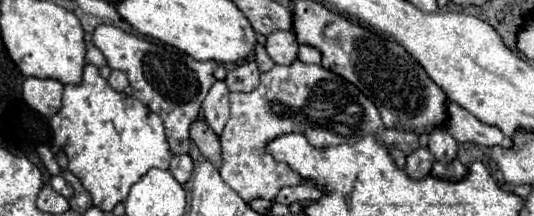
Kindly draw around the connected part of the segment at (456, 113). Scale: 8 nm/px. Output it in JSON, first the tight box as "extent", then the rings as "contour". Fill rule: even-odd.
{"extent":[444,102,512,146],"contour":[[[456,102],[448,104],[448,122],[444,130],[456,140],[456,142],[472,142],[480,146],[512,146],[512,138],[504,136],[498,126],[490,126],[480,122],[476,116],[472,116],[468,110],[458,106]]]}

